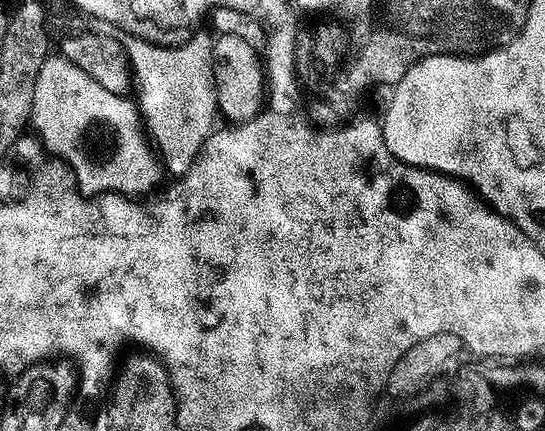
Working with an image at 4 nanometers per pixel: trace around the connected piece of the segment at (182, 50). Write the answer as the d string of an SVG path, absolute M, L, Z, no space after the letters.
M198 32L191 34L196 36L188 35L184 44L174 46L129 35L124 35L121 40L127 53L133 88L139 91L137 109L142 127L162 167L166 171L168 168L175 178L183 177L194 167L204 144L217 128L215 41L210 35L207 37Z

